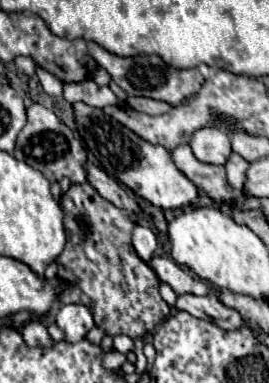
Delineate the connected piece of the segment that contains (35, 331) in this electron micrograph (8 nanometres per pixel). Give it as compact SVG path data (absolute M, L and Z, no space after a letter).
M41 321L25 323L21 329L21 335L27 341L27 345L31 345L31 347L37 347L37 345L39 347L53 347L55 345L55 341L51 339L51 335L47 333L47 329Z

